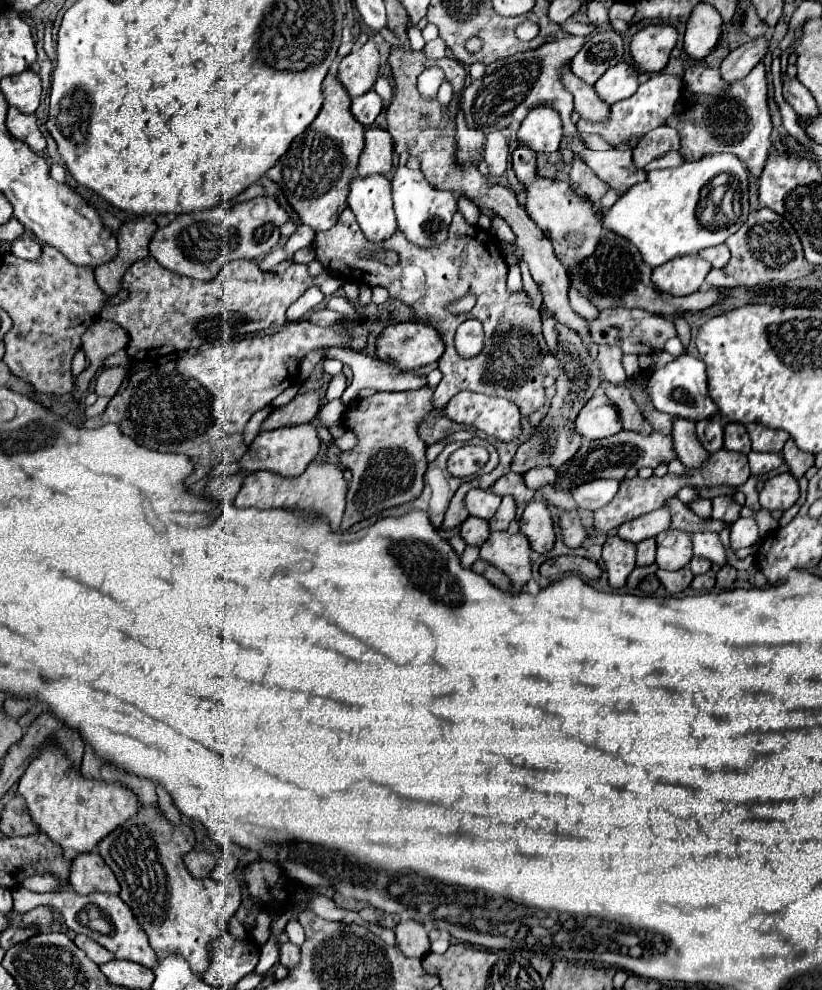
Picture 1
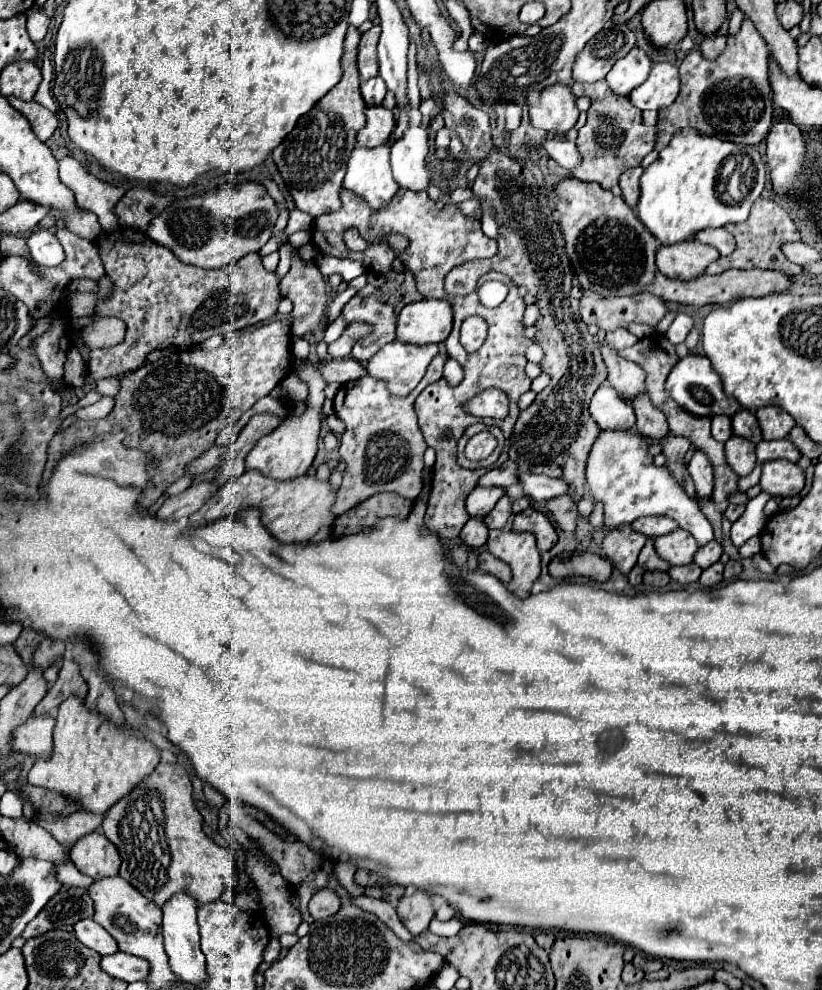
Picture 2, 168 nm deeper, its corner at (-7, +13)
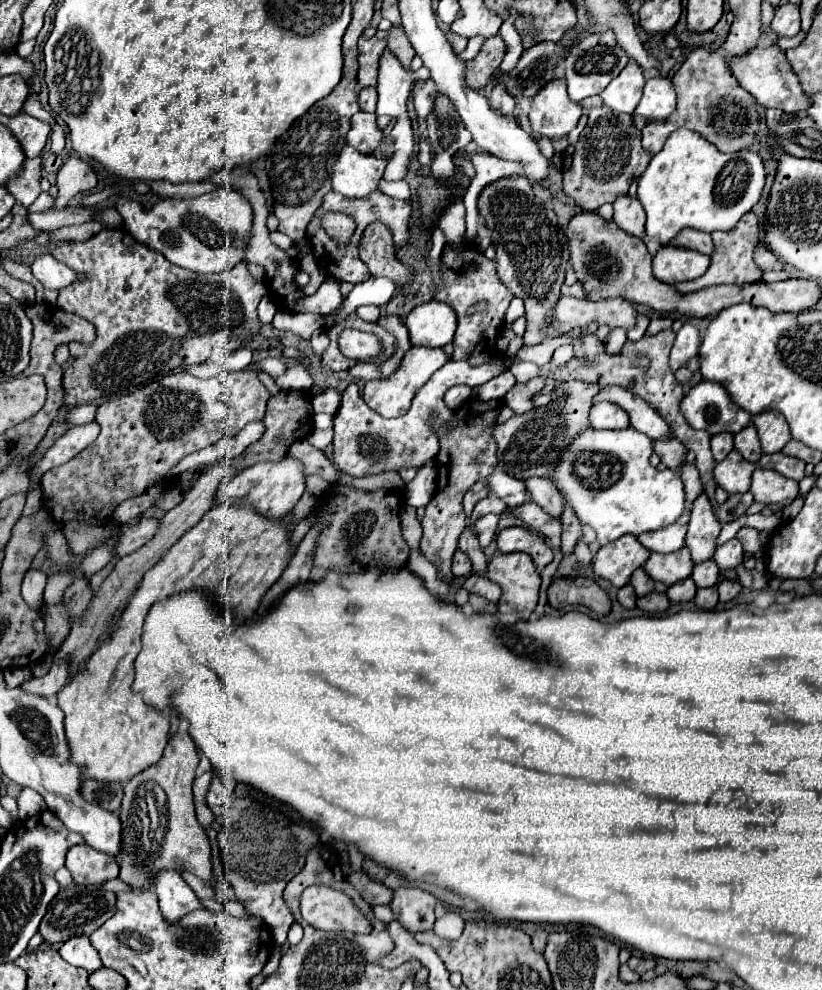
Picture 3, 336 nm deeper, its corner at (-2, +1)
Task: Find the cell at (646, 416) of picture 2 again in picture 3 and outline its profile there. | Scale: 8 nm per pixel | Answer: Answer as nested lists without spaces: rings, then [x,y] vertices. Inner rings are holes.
[[[666,440],[666,442],[654,442],[654,452],[660,456],[660,460],[670,470],[680,470],[680,466],[686,462],[684,444],[680,440]]]

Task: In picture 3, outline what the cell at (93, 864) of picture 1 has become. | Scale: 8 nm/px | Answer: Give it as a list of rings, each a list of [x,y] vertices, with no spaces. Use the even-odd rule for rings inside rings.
[[[86,844],[72,846],[66,854],[66,868],[72,872],[72,878],[80,886],[90,884],[104,884],[106,880],[112,880],[118,876],[118,862],[94,848],[88,848]]]

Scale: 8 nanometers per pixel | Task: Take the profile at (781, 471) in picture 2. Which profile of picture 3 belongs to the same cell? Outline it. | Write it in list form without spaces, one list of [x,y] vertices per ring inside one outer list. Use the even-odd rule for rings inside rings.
[[[756,468],[752,474],[752,488],[756,502],[762,504],[780,504],[788,506],[798,496],[798,482],[784,478],[776,470]]]

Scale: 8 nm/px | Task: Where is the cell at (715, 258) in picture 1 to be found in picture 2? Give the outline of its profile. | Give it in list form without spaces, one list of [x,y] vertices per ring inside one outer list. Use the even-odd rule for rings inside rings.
[[[709,228],[709,230],[701,230],[695,236],[699,242],[709,244],[713,248],[717,248],[721,252],[721,256],[729,256],[735,250],[735,238],[733,234],[729,234],[725,228]]]

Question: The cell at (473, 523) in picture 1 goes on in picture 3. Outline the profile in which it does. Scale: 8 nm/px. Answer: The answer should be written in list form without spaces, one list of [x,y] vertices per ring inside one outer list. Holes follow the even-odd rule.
[[[456,550],[454,558],[452,558],[452,574],[458,578],[472,574],[472,562],[468,562],[468,556],[462,554],[460,550]]]

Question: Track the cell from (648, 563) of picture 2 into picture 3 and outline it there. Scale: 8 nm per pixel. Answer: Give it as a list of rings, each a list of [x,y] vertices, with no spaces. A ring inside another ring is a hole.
[[[638,568],[634,574],[632,574],[632,580],[630,580],[630,584],[634,586],[634,590],[636,590],[636,596],[638,598],[642,598],[642,596],[646,596],[646,594],[650,594],[652,590],[654,590],[654,580],[642,570],[642,568]]]

